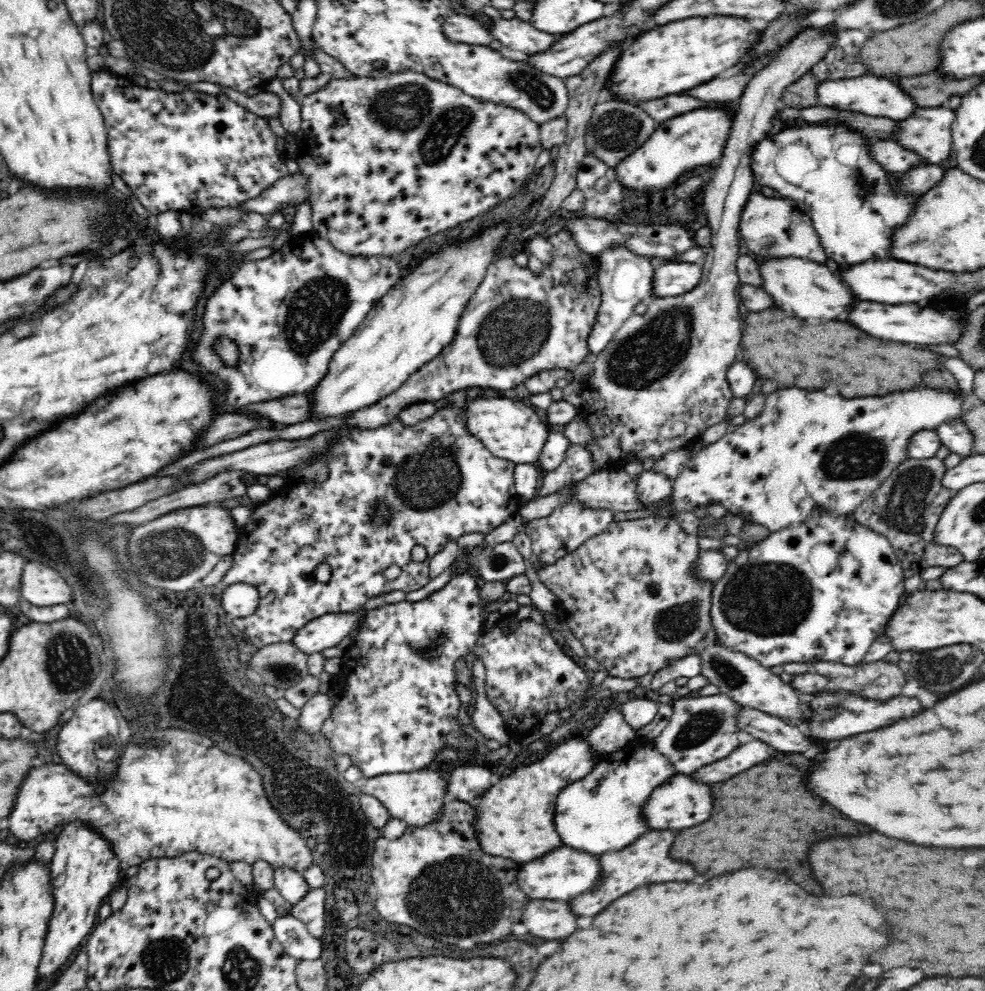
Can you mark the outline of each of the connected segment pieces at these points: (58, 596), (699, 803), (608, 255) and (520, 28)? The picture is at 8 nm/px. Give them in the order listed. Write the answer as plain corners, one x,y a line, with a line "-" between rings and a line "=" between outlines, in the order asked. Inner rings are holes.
36,561
25,564
21,584
22,598
37,607
69,604
72,598
66,579
54,568
=
682,773
670,777
664,784
658,786
658,790
650,795
646,801
646,808
643,810
644,818
650,828
658,830
692,829
699,824
706,822
712,817
714,808
713,793
711,784
702,782
693,775
=
626,248
606,250
596,257
600,265
598,283
600,283
601,303
594,326
588,335
587,346
589,353
598,356
610,344
614,333
622,326
623,322
634,314
636,305
640,302
648,303
656,296
653,296
655,269
646,257
634,255
=
518,17
513,19
500,19
493,22
489,33
503,46
512,50
520,50
528,55
546,52
557,41
558,37
549,32
542,32
534,28
531,22
523,21

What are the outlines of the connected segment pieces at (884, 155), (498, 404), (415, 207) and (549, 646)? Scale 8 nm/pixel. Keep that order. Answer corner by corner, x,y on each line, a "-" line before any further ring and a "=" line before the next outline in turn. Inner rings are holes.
873,139
871,142
871,156
881,162
894,174
907,173
914,167
926,165
927,162
909,148
904,148
897,141
=
478,398
470,400
464,407
467,411
468,430
481,440
494,456
504,460
510,460
516,464
532,463
539,466
539,458
542,454
544,445
550,436
551,430
546,423
544,415
531,405
526,405
522,401
510,398
=
406,71
384,75
383,77
352,77
351,79
332,79
318,92
304,95
301,100
301,127
294,134
296,139
296,160
299,170
308,179
309,201
312,205
313,233
330,241
334,248
352,256
392,256
404,252
446,228
454,228
486,210
490,210
511,196
512,192
525,184
528,176
536,169
538,154
543,144
539,137
539,126
525,112
517,108
482,101
468,96
458,88
429,79
421,72
=
511,619
505,628
496,624
477,640
474,654
485,664
486,699
500,712
508,739
520,741
524,736
538,730
541,720
548,714
560,711
562,708
574,708
591,688
586,672
566,653
558,641
552,637
552,631
544,624
538,624
532,619

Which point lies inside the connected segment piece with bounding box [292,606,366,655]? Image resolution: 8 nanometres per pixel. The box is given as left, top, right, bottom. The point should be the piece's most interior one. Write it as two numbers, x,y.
326,631

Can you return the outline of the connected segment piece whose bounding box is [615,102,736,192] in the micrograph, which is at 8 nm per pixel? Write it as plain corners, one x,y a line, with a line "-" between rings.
732,102
718,103
717,106
706,106
706,108
694,108
688,112
682,112
674,118
657,123
656,130
647,138
643,145
640,145
630,156
623,158
616,166
616,174
619,183
626,188
636,189
640,192
654,192
668,188
678,176
695,170
696,166
706,166
710,162
718,160
728,140
733,118
736,114
736,107

